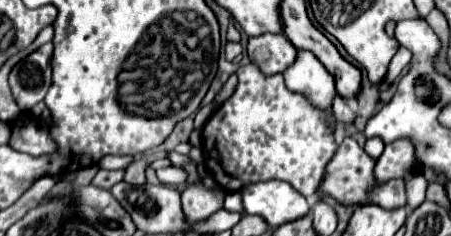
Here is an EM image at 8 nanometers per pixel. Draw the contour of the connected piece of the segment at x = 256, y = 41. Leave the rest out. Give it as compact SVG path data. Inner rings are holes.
M267 33L249 37L247 55L251 63L261 67L261 71L273 75L273 73L283 73L285 67L293 63L293 59L297 57L297 49L289 43L289 39L285 39L285 35Z

